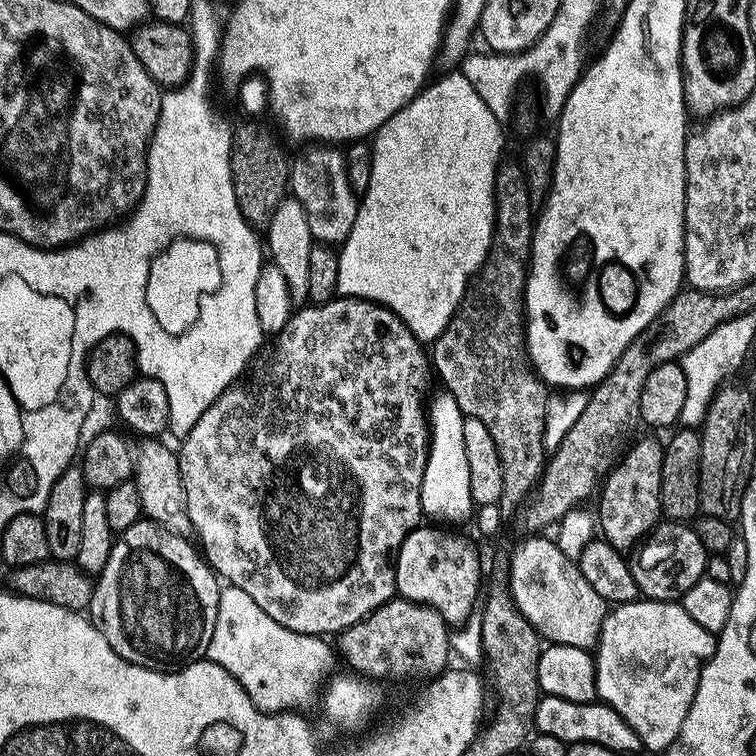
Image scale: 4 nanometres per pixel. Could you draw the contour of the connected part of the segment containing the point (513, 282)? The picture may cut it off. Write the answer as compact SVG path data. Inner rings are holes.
M503 163L496 174L496 232L492 237L492 249L488 261L478 275L471 281L468 293L454 314L450 326L437 338L430 352L435 375L440 375L443 387L458 402L469 420L482 422L494 438L498 458L504 475L505 505L515 500L524 500L535 493L544 479L546 449L544 431L546 430L547 406L550 389L536 374L532 361L528 358L526 347L526 321L524 318L524 290L530 275L532 238L535 232L536 210L533 210L534 197L529 190L524 169L519 164Z

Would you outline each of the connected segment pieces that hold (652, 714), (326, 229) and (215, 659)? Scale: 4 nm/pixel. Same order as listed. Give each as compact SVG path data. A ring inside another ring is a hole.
M643 598L636 601L635 604L622 604L613 607L609 611L608 617L604 620L604 628L600 632L600 642L594 652L596 662L596 681L598 682L597 697L603 703L608 704L617 712L622 714L622 718L634 730L634 734L638 734L641 745L645 749L649 748L652 752L667 753L668 749L674 746L674 742L682 734L682 726L686 722L686 718L690 714L690 710L694 706L694 698L700 689L700 674L705 664L711 660L712 655L716 653L717 637L711 632L702 630L702 626L698 626L698 622L694 622L694 618L690 618L690 614L686 614L683 603L673 602L671 604L659 604L657 600L645 600Z
M336 146L313 148L316 148L313 152L293 163L290 192L306 206L313 241L324 246L343 246L354 230L354 222L358 222L362 200L350 182L347 155Z
M228 586L220 593L218 626L214 626L214 638L206 656L211 663L222 666L222 670L226 670L241 684L258 711L265 714L295 713L297 710L304 710L300 708L310 707L315 700L317 703L326 681L333 675L332 667L336 660L338 664L338 656L333 645L331 648L328 644L331 643L323 636L307 636L286 630L286 626L270 618L270 614L266 614L266 610L262 610L262 606L258 606L258 602L250 598L250 594Z

